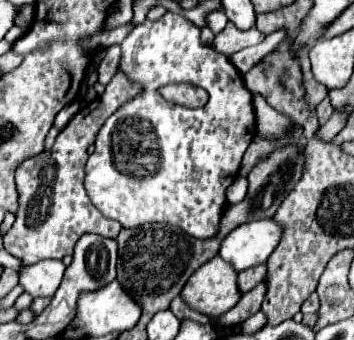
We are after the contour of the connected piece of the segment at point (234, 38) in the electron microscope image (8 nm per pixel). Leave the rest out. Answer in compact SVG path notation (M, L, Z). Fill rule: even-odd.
M229 21L229 23L225 25L225 29L215 37L213 47L215 47L219 53L231 57L231 55L237 53L241 47L253 47L253 45L257 45L261 39L263 39L263 35L261 35L257 29L247 29L247 31L243 31L243 29L237 29L237 27Z

